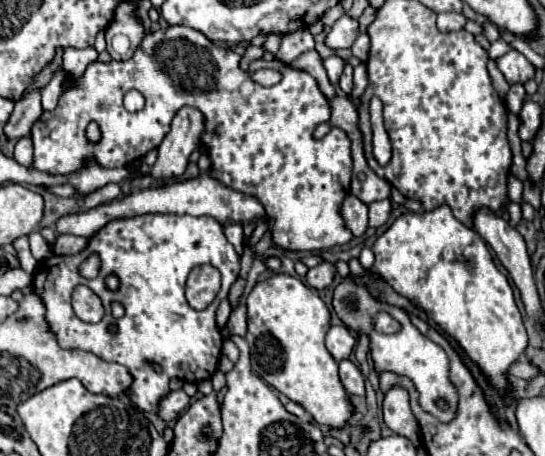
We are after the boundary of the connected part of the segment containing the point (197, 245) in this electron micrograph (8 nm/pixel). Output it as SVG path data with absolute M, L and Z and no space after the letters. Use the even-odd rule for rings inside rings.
M142 214L142 216L132 216L132 218L118 218L108 222L102 230L98 230L98 234L94 234L88 242L88 248L76 256L50 256L44 262L38 264L36 272L34 272L34 288L36 294L44 300L46 304L46 320L50 324L50 328L54 330L58 344L66 346L66 348L80 348L86 352L94 352L96 356L100 356L106 362L118 362L124 364L130 374L134 376L134 384L130 386L130 400L146 410L146 412L156 412L158 400L168 394L168 380L170 378L180 378L184 382L200 382L210 378L216 372L218 366L218 358L220 358L220 350L222 350L222 334L216 326L216 308L220 304L220 298L228 296L230 286L236 282L240 272L240 258L234 252L234 246L226 240L222 226L212 218L212 216L178 216L178 214ZM98 254L100 258L100 272L96 278L88 280L80 274L80 264L92 256ZM202 264L212 264L214 268L220 270L222 274L222 288L216 296L216 300L206 308L206 310L192 310L184 298L184 284L186 278L190 274L192 268L202 266ZM108 274L118 274L118 278L122 278L122 288L118 292L110 292L104 288L104 278ZM84 284L90 286L90 290L94 290L94 294L100 296L106 314L104 320L100 320L98 324L86 324L80 318L76 318L76 314L72 312L70 306L70 296L74 286ZM112 302L120 302L126 310L124 318L114 318L110 312L110 304ZM110 326L116 326L116 332L110 332ZM148 362L158 362L162 372L156 372Z

